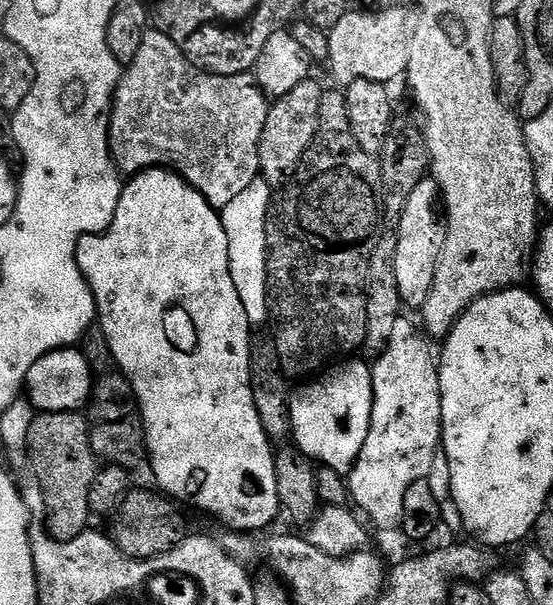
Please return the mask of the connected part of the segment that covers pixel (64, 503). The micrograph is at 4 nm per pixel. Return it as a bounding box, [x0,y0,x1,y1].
[29,411,100,538]

